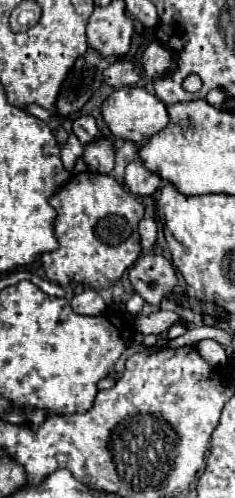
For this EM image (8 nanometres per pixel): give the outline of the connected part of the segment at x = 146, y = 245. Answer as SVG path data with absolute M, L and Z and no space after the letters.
M144 217L140 221L140 239L142 239L142 249L150 249L156 243L156 235L158 235L158 225L154 219Z

